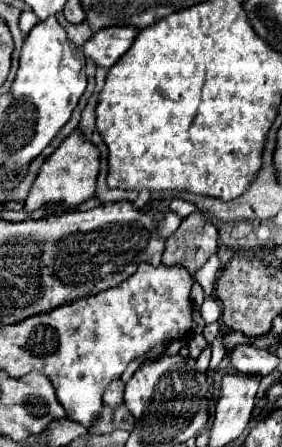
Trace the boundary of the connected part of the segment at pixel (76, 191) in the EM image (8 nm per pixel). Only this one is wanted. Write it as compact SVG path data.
M74 130L40 166L40 172L26 198L24 210L32 212L38 208L52 208L56 204L62 204L66 208L80 206L84 200L94 196L98 172L100 172L100 150L90 140L86 140L86 136L80 130Z

